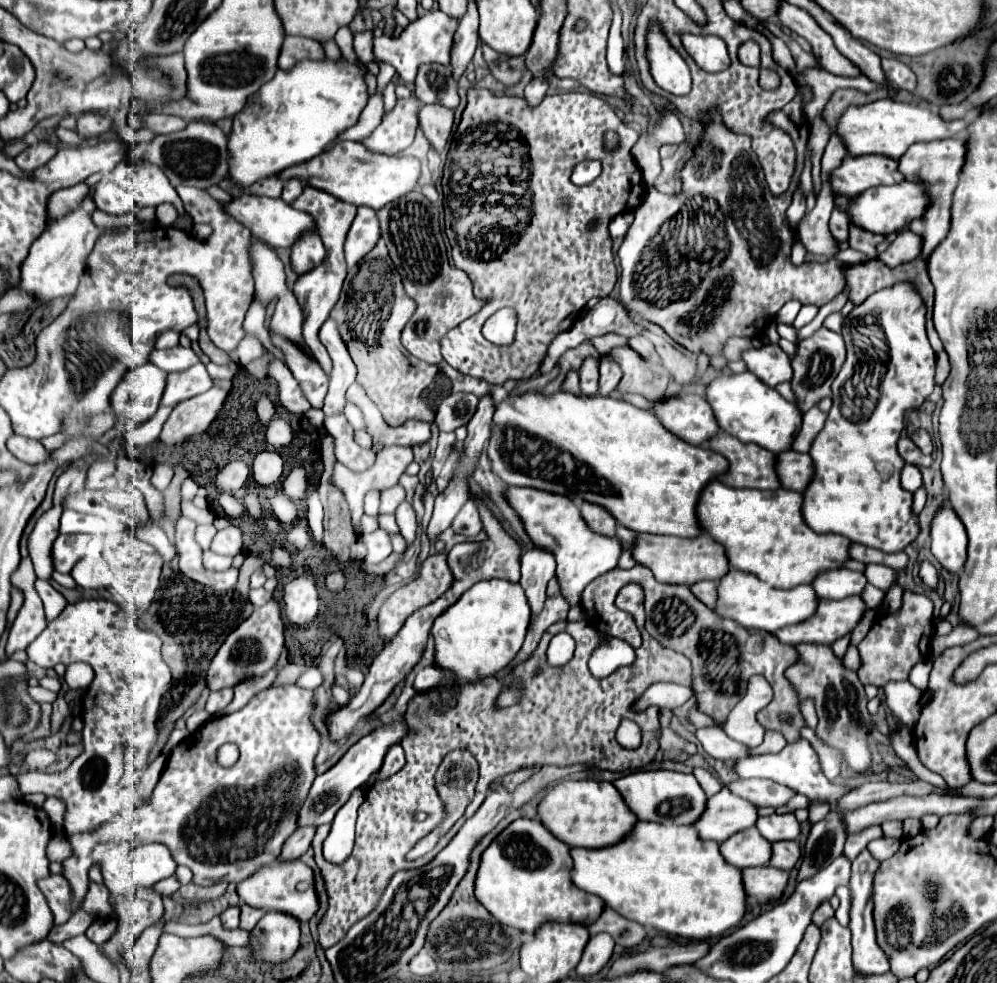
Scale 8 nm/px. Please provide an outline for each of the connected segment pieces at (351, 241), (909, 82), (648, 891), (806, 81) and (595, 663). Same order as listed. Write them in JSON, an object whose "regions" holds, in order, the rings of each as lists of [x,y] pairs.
{"regions":[[[[359,206],[355,222],[344,244],[344,256],[349,268],[353,268],[367,252],[371,252],[379,238],[381,232],[379,232],[377,212],[373,208]]],[[[885,58],[885,60],[881,60],[881,64],[883,64],[887,78],[893,80],[901,90],[915,92],[915,74],[909,70],[909,66],[905,66],[903,62],[899,62],[895,58]]],[[[637,822],[633,830],[613,846],[605,846],[601,850],[571,848],[569,854],[573,858],[571,882],[577,888],[599,896],[605,906],[613,908],[619,916],[639,922],[645,928],[655,928],[659,932],[691,940],[707,940],[737,926],[745,914],[745,888],[741,886],[741,870],[725,862],[717,842],[699,840],[693,832],[693,826]]],[[[811,68],[803,74],[799,74],[797,80],[799,80],[801,86],[811,86],[811,90],[813,90],[813,100],[807,102],[807,108],[805,108],[809,122],[825,108],[825,104],[833,96],[833,92],[839,90],[839,88],[855,88],[855,90],[861,90],[861,92],[871,92],[871,90],[881,88],[877,84],[867,82],[865,76],[843,78],[843,76],[833,76],[825,70],[817,70],[817,68]]],[[[607,638],[601,642],[601,646],[593,652],[589,660],[589,670],[595,678],[603,678],[605,674],[611,674],[619,664],[633,664],[635,662],[635,650],[617,638]]]]}

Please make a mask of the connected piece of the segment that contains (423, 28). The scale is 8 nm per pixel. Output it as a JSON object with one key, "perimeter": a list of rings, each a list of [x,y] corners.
{"perimeter":[[[431,10],[425,16],[417,18],[417,22],[411,22],[407,30],[399,38],[391,36],[379,36],[373,38],[373,56],[377,60],[385,60],[397,68],[397,74],[405,84],[413,84],[415,76],[419,72],[419,66],[423,64],[441,64],[441,66],[451,66],[451,44],[453,44],[453,34],[457,30],[457,20],[451,18],[449,14],[441,10]]]}

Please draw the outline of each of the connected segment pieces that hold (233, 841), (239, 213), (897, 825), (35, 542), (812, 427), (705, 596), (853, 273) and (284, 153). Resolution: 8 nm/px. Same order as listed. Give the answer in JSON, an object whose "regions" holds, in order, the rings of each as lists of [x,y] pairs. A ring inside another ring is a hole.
{"regions":[[[[277,686],[267,688],[253,696],[253,700],[239,712],[225,714],[209,720],[185,742],[181,742],[167,760],[157,788],[151,800],[129,814],[129,826],[121,828],[121,820],[107,822],[93,830],[93,834],[77,834],[69,838],[73,854],[63,862],[63,876],[71,886],[71,912],[81,908],[87,894],[89,878],[87,872],[95,864],[103,864],[115,846],[129,842],[131,846],[161,842],[169,846],[177,864],[191,868],[193,882],[199,886],[211,886],[215,882],[241,882],[263,864],[279,858],[283,842],[299,828],[299,808],[305,802],[309,788],[315,780],[315,756],[321,746],[321,734],[311,722],[313,714],[313,692],[299,686]],[[223,744],[237,744],[239,760],[231,768],[223,768],[217,762],[217,750]]],[[[243,196],[239,202],[231,202],[225,206],[243,226],[247,226],[255,238],[271,244],[273,248],[291,248],[303,234],[317,232],[317,224],[311,214],[293,210],[289,204],[285,204],[281,198],[251,198]]],[[[891,820],[891,822],[883,822],[881,830],[887,838],[901,838],[903,836],[903,822],[899,820]]],[[[51,508],[47,510],[35,524],[35,530],[29,536],[29,554],[35,566],[37,578],[49,580],[53,574],[53,558],[51,558],[51,546],[55,538],[59,536],[59,518],[63,508]]],[[[817,406],[813,410],[805,412],[803,418],[801,418],[801,428],[799,428],[797,436],[795,436],[795,442],[791,444],[791,450],[807,452],[811,442],[813,442],[813,438],[819,434],[821,426],[825,424],[825,418],[827,418],[827,414],[823,414]]],[[[703,580],[703,582],[695,582],[689,586],[689,590],[709,608],[715,606],[717,602],[717,584],[713,580]]],[[[879,260],[847,264],[843,268],[843,274],[845,274],[845,282],[849,286],[847,300],[851,300],[853,306],[859,306],[871,294],[875,294],[875,292],[879,292],[883,288],[889,288],[895,282],[901,282],[901,278],[897,276],[899,270],[889,268]]],[[[325,58],[325,62],[305,60],[299,62],[291,72],[277,70],[275,78],[269,80],[265,86],[261,86],[255,98],[251,98],[249,104],[233,118],[233,128],[229,132],[229,142],[227,142],[227,152],[229,152],[227,162],[229,162],[231,180],[241,186],[251,186],[257,180],[275,176],[285,168],[303,164],[313,156],[321,154],[329,142],[333,142],[345,128],[353,126],[359,120],[359,114],[369,100],[363,76],[365,68],[353,66],[345,58],[341,58],[341,62],[333,62],[329,58]]]]}

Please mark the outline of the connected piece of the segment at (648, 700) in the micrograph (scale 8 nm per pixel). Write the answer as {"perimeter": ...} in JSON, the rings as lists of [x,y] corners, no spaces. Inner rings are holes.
{"perimeter":[[[657,682],[657,684],[651,684],[645,690],[645,694],[637,700],[637,708],[657,706],[657,708],[673,710],[673,708],[685,704],[689,698],[691,698],[691,688],[671,684],[671,682]]]}

